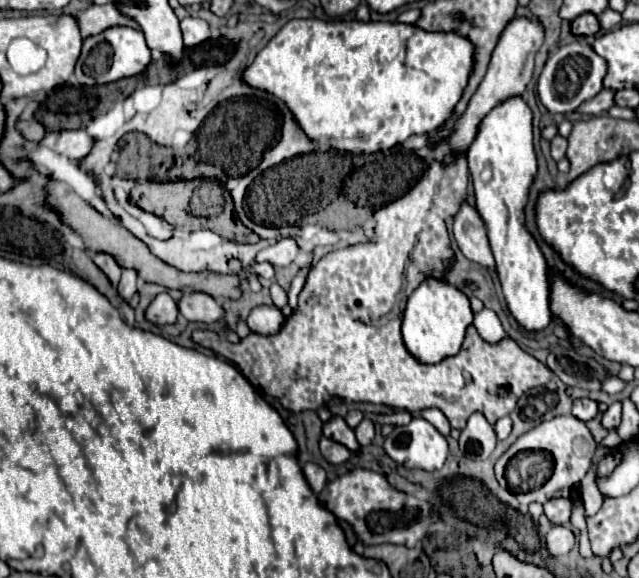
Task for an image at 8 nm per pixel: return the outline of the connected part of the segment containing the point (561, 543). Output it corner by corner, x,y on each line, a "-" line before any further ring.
551,526
547,532
547,552
551,556
565,556
575,546
575,534
569,526

